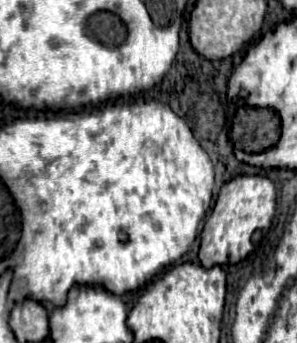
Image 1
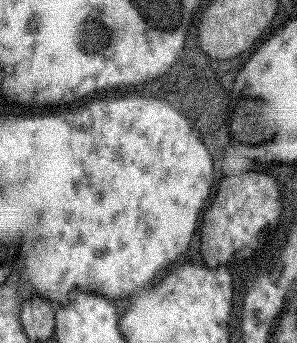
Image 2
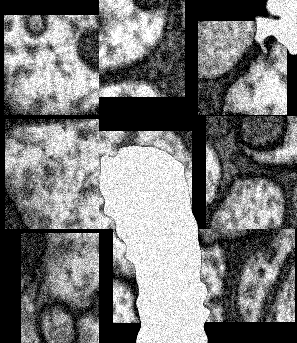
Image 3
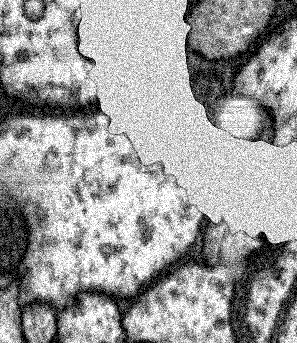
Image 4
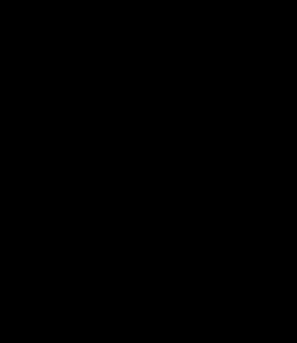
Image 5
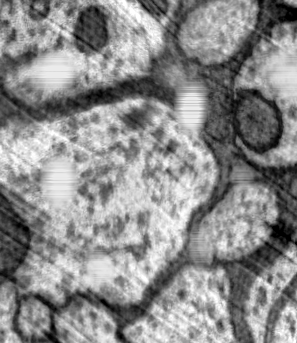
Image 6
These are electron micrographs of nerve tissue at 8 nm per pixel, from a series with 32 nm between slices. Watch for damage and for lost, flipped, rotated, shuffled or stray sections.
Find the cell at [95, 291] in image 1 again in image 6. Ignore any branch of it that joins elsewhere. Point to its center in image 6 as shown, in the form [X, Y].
[88, 330]

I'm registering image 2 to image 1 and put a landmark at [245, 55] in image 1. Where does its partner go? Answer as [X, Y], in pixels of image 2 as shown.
[255, 51]

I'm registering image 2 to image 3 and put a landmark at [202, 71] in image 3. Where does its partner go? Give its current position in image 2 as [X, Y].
[216, 53]

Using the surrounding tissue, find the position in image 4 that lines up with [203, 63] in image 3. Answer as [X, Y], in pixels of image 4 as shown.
[211, 42]

